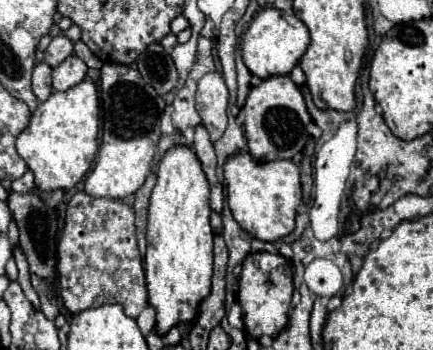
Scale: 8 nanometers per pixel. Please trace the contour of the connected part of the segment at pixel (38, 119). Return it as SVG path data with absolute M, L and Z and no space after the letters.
M82 81L68 91L54 91L32 113L28 127L16 139L18 155L34 173L40 191L68 191L82 181L98 151L98 93L92 81Z

